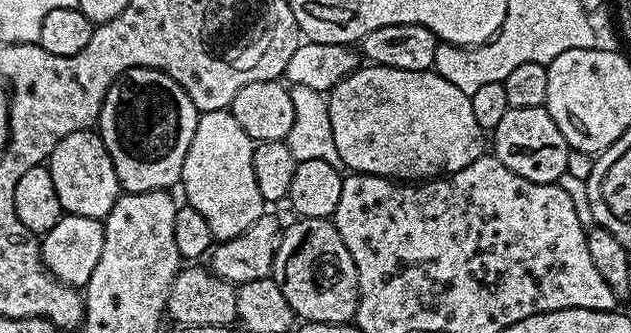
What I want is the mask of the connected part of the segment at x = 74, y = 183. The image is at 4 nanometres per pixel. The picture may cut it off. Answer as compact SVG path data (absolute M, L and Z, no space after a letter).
M95 129L70 132L70 136L56 145L46 165L54 180L54 188L58 191L60 208L64 214L103 220L108 217L122 193L114 164L110 160L110 152L106 152L106 144Z

